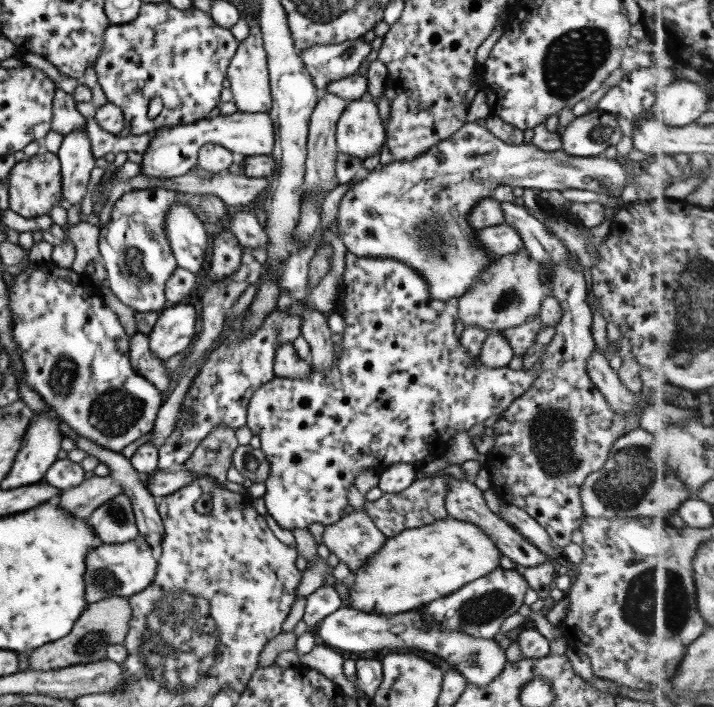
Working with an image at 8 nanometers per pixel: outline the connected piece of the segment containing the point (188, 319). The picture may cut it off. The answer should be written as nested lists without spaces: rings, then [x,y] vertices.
[[[174,304],[162,309],[157,316],[153,329],[147,334],[148,347],[155,358],[166,361],[191,346],[196,337],[195,310],[191,304]]]

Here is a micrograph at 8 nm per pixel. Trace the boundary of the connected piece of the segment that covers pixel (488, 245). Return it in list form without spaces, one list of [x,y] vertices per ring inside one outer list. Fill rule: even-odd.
[[[507,224],[477,229],[474,234],[482,245],[481,250],[485,251],[488,256],[496,256],[496,259],[524,248],[518,231]]]

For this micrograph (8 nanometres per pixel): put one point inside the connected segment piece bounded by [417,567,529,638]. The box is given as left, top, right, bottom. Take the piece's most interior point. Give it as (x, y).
(478, 608)

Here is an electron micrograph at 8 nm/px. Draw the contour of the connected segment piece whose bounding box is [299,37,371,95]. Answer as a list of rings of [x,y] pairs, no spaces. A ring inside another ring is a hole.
[[[363,37],[337,44],[309,45],[299,58],[310,74],[319,95],[335,80],[355,73],[361,61],[369,54],[371,46]]]

